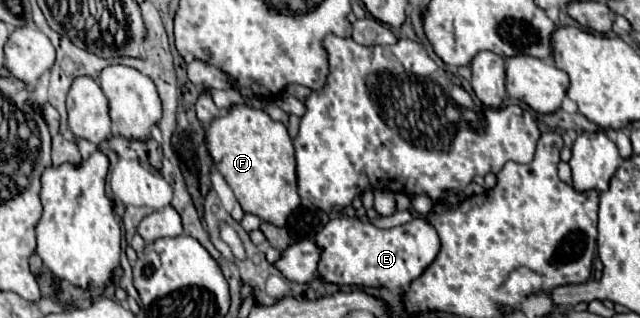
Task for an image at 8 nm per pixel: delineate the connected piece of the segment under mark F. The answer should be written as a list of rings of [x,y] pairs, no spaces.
[[[235,105],[207,127],[205,143],[217,171],[227,181],[245,213],[281,227],[301,205],[295,175],[295,149],[281,121],[273,121],[261,109]]]

